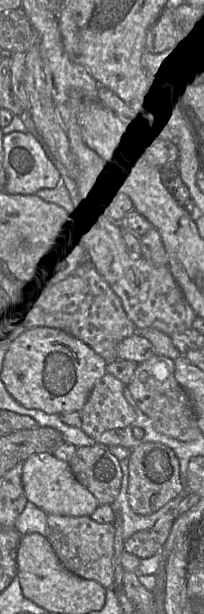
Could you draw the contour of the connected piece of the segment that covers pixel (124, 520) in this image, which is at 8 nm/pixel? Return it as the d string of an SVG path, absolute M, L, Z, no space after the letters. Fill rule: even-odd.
M130 457L120 461L123 473L121 491L116 501L111 504L115 513L115 533L116 527L119 527L124 541L138 531L151 530L157 520L163 516L165 507L164 505L150 515L139 515L131 509L128 500L129 463Z

